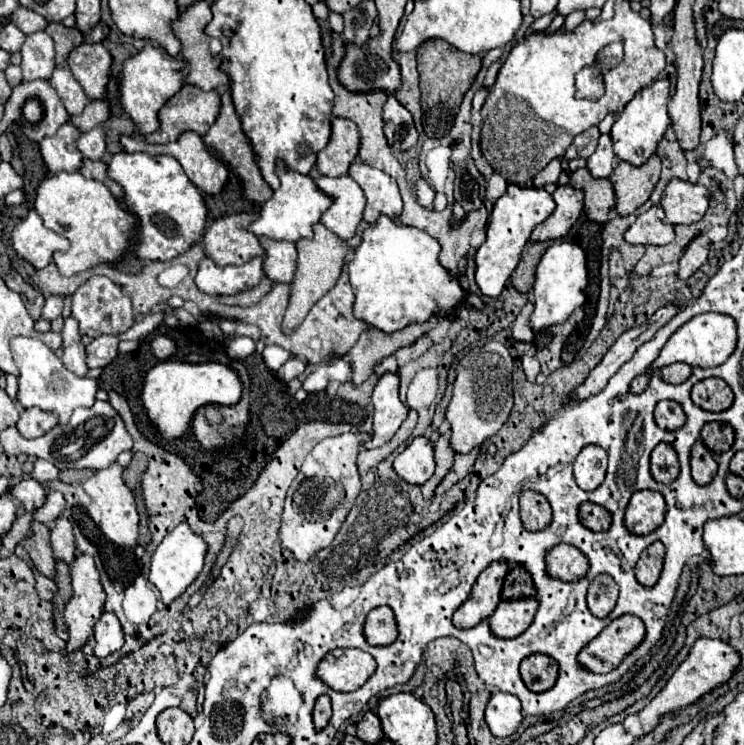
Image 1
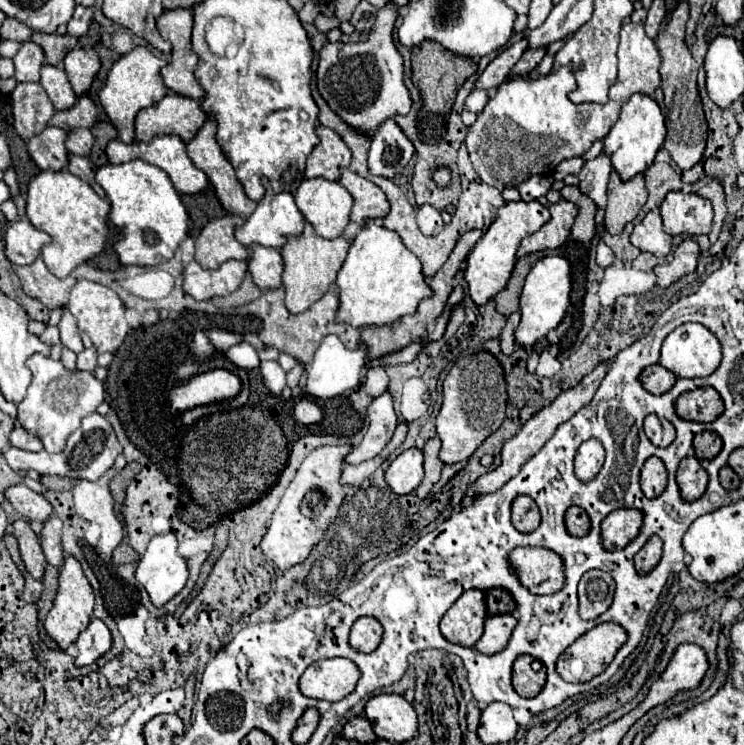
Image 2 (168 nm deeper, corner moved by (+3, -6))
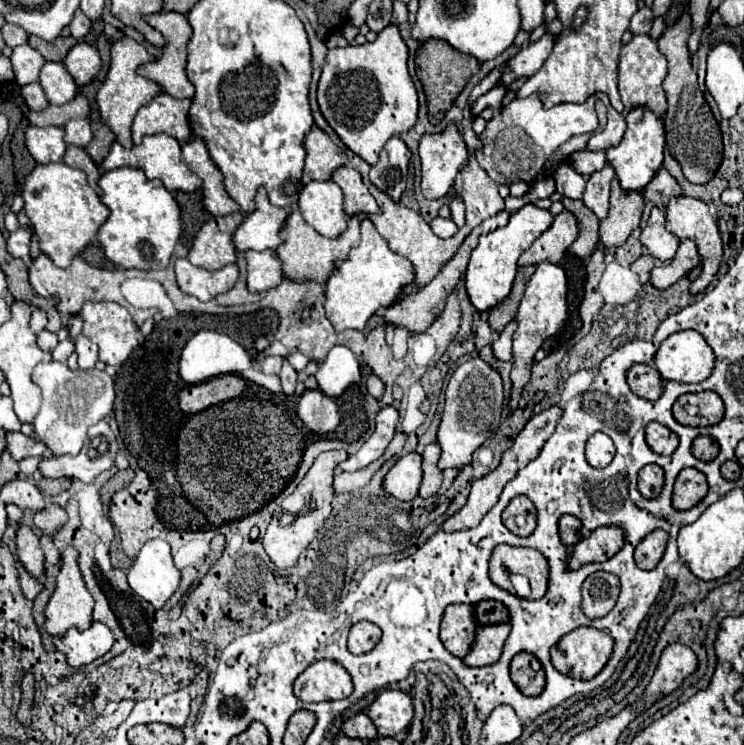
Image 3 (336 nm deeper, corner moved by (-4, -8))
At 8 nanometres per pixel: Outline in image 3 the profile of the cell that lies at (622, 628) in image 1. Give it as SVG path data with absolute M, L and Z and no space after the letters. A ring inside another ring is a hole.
M576 628L552 646L552 666L570 678L594 678L612 654L612 638L596 628Z

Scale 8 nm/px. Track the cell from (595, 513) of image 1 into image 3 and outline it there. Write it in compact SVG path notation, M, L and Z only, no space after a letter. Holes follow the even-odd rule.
M570 514L562 516L558 526L560 526L560 540L566 546L574 546L574 544L580 542L580 538L582 538L582 522L576 516L570 516Z

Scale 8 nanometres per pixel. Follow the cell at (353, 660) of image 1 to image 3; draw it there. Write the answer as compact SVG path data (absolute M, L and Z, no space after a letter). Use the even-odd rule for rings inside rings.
M318 660L294 680L294 694L302 702L342 700L352 694L350 674L332 660Z

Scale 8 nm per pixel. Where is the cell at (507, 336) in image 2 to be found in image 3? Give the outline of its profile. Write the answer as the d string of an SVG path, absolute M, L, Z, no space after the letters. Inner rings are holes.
M512 320L504 330L502 334L498 336L498 340L492 344L492 352L494 352L494 358L498 360L506 360L510 362L512 360L512 334L516 330L516 320Z

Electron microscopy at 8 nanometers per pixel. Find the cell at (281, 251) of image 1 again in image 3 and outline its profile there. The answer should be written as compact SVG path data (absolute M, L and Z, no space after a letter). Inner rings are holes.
M274 250L246 252L246 284L250 292L266 292L282 282L282 262Z

